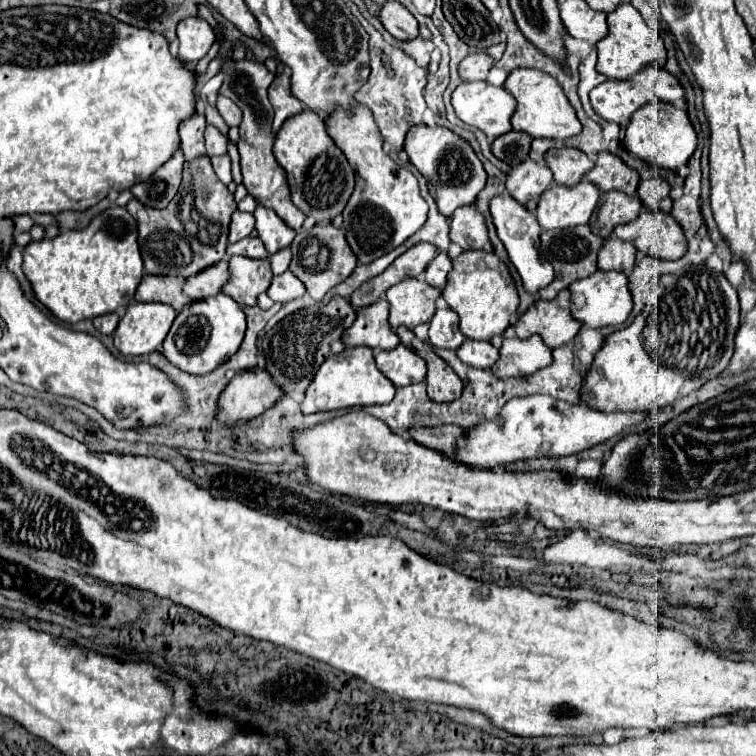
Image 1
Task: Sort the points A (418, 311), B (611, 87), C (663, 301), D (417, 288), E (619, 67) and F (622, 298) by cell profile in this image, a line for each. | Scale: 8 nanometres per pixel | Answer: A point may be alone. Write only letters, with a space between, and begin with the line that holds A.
A D
B
C
E
F

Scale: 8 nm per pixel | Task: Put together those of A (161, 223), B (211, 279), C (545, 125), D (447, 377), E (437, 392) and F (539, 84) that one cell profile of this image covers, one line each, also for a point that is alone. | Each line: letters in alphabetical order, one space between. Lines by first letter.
A
B
C F
D E

